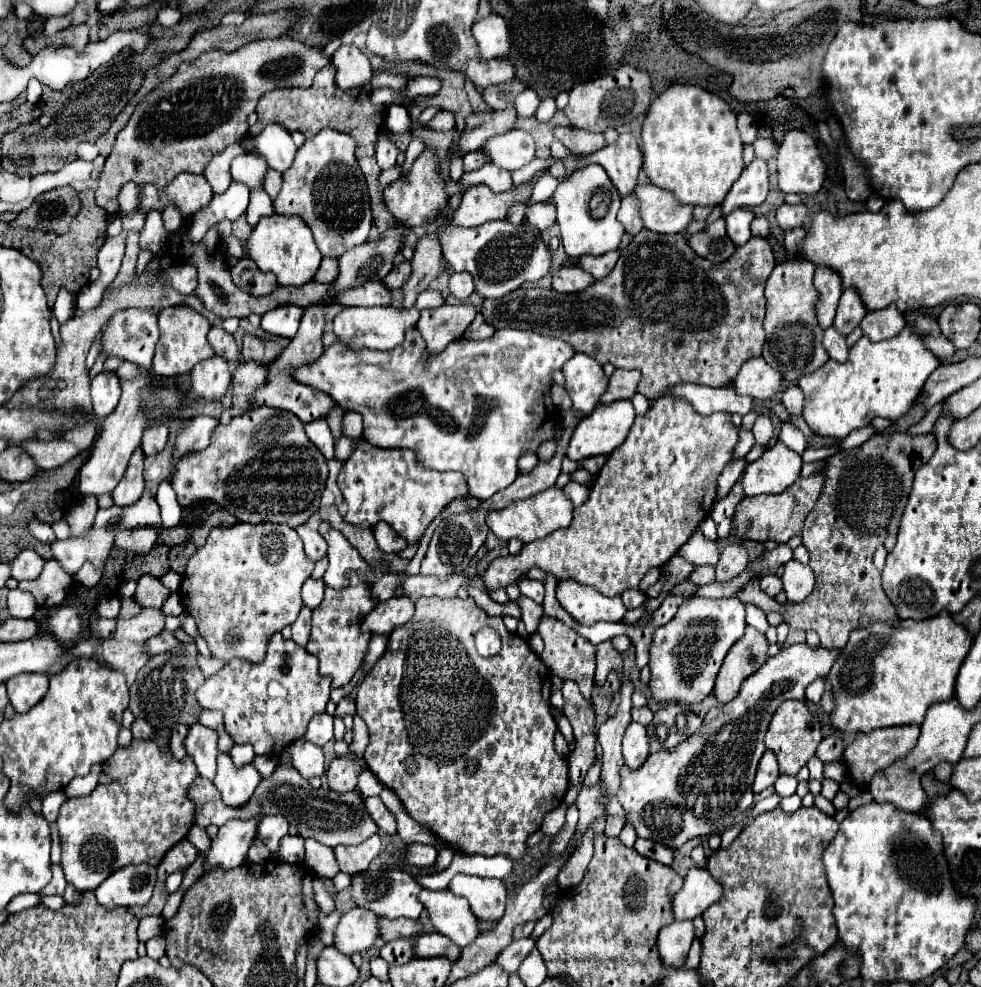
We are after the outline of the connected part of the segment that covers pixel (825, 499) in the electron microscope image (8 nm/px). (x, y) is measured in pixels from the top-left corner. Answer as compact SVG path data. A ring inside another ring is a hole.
M877 433L865 445L861 445L857 449L841 451L841 453L833 455L831 459L827 459L829 465L827 465L827 469L823 469L823 473L825 473L823 493L821 493L815 509L811 511L811 515L805 519L805 527L803 527L803 545L809 551L809 567L815 573L813 593L807 599L803 599L801 603L791 603L789 609L785 609L785 603L773 601L769 595L765 595L759 589L759 585L753 585L753 583L737 597L743 603L753 603L753 605L761 607L765 613L779 611L783 615L783 621L791 629L815 631L821 639L821 647L825 647L825 649L843 649L849 639L849 633L857 627L867 627L875 621L897 623L899 621L897 611L895 611L893 603L887 599L887 595L881 587L879 571L873 565L873 551L877 549L879 543L885 541L885 537L889 533L897 533L901 513L907 505L907 497L911 491L915 471L927 459L931 459L935 449L937 449L937 439L933 433L917 435L917 437L911 437L907 433L893 433L887 437L887 441L885 441L885 435Z

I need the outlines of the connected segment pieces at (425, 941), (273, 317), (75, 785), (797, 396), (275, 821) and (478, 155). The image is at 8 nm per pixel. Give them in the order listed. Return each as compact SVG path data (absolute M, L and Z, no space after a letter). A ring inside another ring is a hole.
M439 933L421 935L415 945L415 957L447 957L447 959L451 959L451 963L455 963L455 959L459 959L459 955L461 955L461 949L455 947L455 943L451 943L451 939L447 939L445 935L439 935Z
M283 305L277 307L275 311L269 311L267 315L261 317L261 329L271 333L271 335L279 335L279 337L293 337L299 321L303 317L303 309L295 307L295 305Z
M95 765L89 775L85 775L85 777L75 777L75 779L65 787L65 791L63 791L63 793L65 793L65 799L71 799L71 797L77 797L77 795L83 795L83 793L91 793L91 791L97 787L99 773L101 773L101 765Z
M787 385L787 389L781 395L781 403L791 415L801 415L801 409L803 409L803 393L801 393L801 389L797 385Z
M273 815L273 817L261 817L259 827L257 827L257 839L265 843L265 847L271 851L271 857L277 859L277 849L279 841L287 835L287 819L283 815Z
M473 151L473 153L467 153L463 157L463 171L475 171L475 169L481 169L485 163L489 163L485 159L485 155L481 151Z

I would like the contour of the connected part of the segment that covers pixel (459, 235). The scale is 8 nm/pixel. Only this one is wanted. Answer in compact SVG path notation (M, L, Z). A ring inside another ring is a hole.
M457 193L449 195L449 209L439 215L447 223L437 229L437 239L443 249L443 257L451 263L453 271L467 271L475 279L475 291L485 299L499 299L507 293L519 289L525 281L539 281L551 267L549 249L541 241L541 233L533 231L529 225L513 225L507 219L489 221L479 227L461 227L451 223L449 219L455 217L459 207Z

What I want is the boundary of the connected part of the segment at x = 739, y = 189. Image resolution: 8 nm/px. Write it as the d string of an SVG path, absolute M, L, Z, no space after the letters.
M755 157L741 173L737 183L727 193L723 207L723 217L727 217L737 207L755 207L761 205L769 191L769 173L767 163L759 157Z

